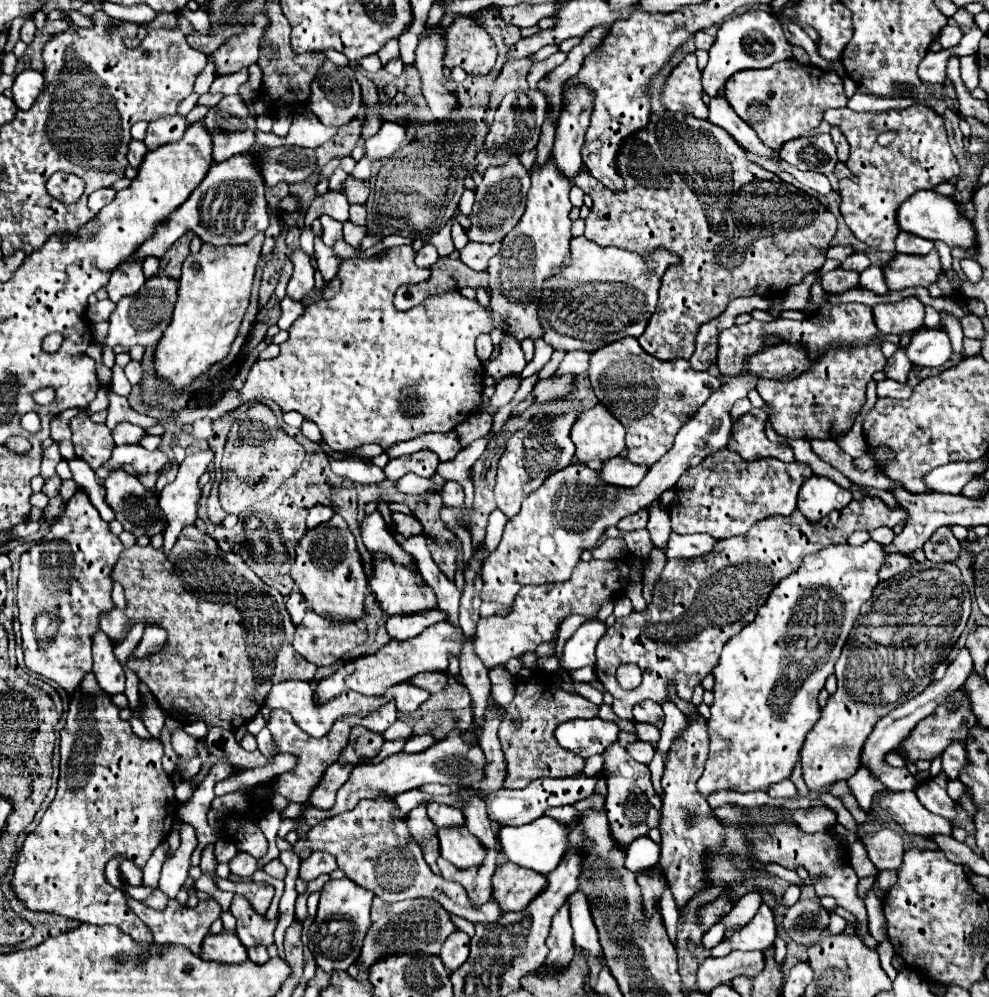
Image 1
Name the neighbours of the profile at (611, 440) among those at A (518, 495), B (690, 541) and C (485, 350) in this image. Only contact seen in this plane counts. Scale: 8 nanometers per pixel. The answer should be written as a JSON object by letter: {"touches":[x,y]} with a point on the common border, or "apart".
{"A":{"touches":[571,438]},"B":"apart","C":"apart"}

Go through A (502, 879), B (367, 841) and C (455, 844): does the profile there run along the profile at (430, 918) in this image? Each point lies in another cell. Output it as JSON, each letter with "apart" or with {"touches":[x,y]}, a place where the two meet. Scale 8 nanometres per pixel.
{"A":"apart","B":{"touches":[415,898]},"C":"apart"}

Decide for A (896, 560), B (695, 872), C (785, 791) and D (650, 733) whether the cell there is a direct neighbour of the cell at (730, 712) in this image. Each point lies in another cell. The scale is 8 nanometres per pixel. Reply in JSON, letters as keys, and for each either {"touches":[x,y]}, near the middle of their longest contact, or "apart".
{"A":{"touches":[882,567]},"B":{"touches":[704,762]},"C":{"touches":[776,783]},"D":"apart"}

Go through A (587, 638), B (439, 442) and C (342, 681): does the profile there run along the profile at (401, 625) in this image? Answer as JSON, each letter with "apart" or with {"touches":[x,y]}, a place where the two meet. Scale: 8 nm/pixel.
{"A":"apart","B":"apart","C":{"touches":[420,631]}}

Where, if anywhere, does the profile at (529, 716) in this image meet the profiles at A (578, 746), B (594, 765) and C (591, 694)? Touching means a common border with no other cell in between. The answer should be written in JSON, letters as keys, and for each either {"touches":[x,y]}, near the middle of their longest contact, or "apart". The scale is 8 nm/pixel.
{"A":{"touches":[564,747]},"B":{"touches":[583,766]},"C":{"touches":[587,699]}}

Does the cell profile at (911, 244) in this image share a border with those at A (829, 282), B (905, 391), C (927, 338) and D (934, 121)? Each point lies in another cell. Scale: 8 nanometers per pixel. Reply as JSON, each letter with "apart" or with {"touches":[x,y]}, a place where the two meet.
{"A":"apart","B":"apart","C":"apart","D":{"touches":[895,240]}}

